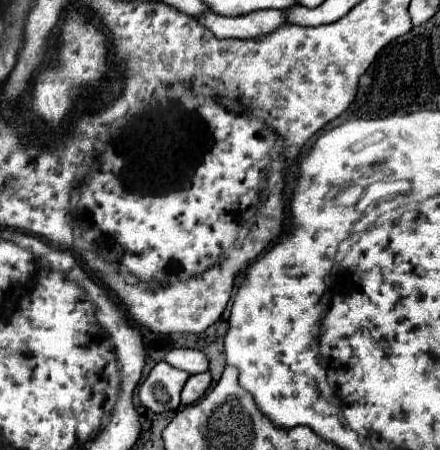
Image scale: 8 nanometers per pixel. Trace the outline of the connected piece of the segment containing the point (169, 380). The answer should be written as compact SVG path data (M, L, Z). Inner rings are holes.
M161 361L151 369L149 377L139 385L137 397L143 407L155 413L173 411L179 407L179 395L187 379L189 379L187 373L169 367L169 363Z

